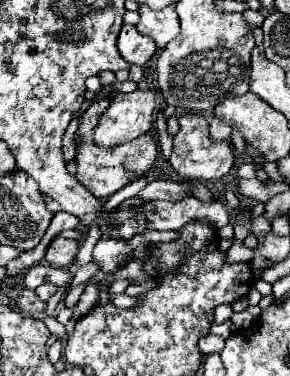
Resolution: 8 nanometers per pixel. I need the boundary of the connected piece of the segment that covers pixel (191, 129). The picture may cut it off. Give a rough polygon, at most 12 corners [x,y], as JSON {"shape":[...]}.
{"shape":[[180,116],[172,168],[194,182],[220,180],[232,146],[212,142],[204,116]]}

